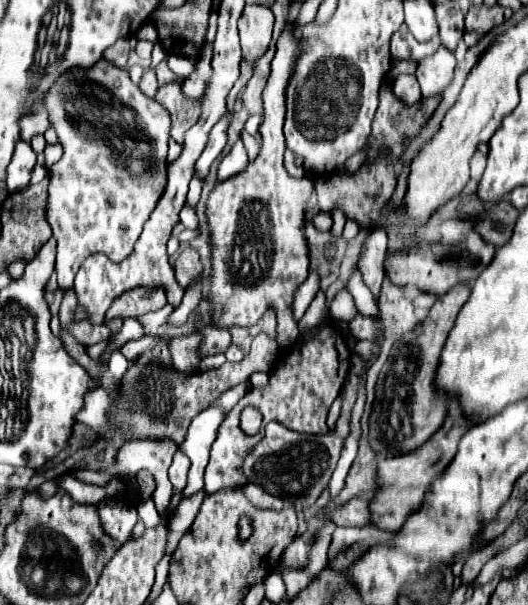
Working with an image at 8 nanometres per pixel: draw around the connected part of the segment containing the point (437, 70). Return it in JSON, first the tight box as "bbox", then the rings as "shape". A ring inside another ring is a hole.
{"bbox":[414,46,456,98],"shape":[[[440,46],[436,54],[420,60],[414,76],[420,82],[422,96],[428,98],[428,96],[444,92],[446,86],[454,78],[454,66],[456,66],[454,54],[448,52],[448,48],[444,48],[444,46]]]}

